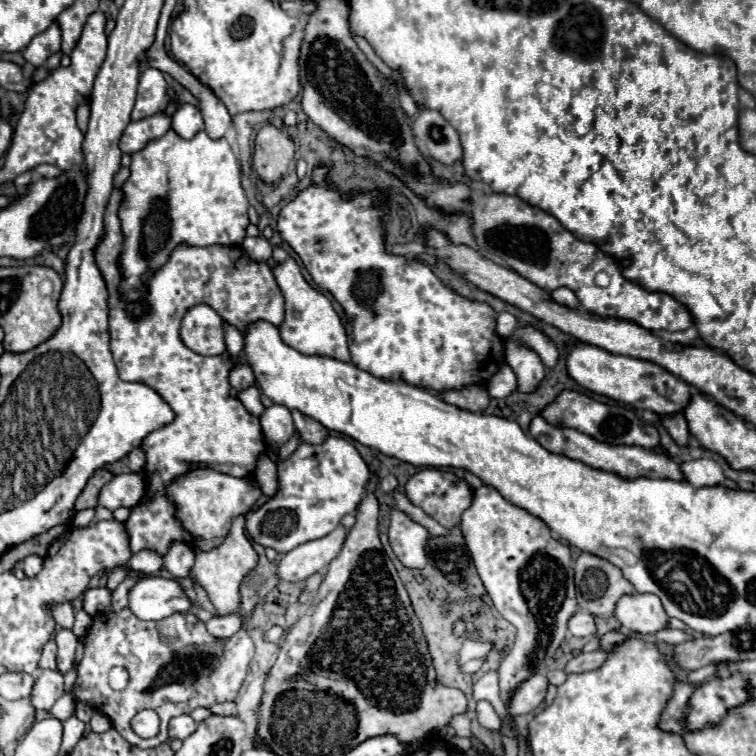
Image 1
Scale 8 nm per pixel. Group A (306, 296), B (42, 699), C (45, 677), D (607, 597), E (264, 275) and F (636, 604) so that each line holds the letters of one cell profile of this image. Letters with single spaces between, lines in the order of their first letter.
A
B C
D
E
F

